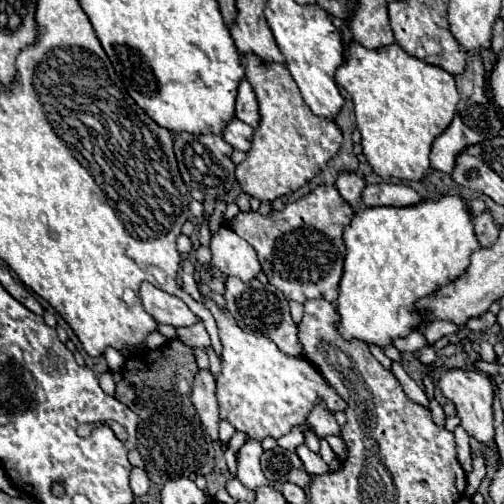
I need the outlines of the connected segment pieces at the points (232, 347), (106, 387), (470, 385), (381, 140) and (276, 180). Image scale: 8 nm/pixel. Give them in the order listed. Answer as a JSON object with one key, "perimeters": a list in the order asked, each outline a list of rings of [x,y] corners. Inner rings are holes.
{"perimeters":[[[[204,296],[204,304],[216,318],[224,346],[222,372],[216,380],[220,418],[228,420],[236,430],[246,432],[248,438],[264,440],[266,436],[280,438],[282,434],[288,434],[318,402],[324,402],[330,414],[346,412],[344,398],[324,380],[322,372],[310,360],[282,354],[278,346],[266,336],[242,332],[232,314],[222,312],[210,296]]],[[[107,371],[100,376],[100,386],[106,394],[115,394],[116,384],[121,380],[121,373]]],[[[452,368],[448,372],[442,374],[440,378],[440,390],[442,394],[452,400],[456,404],[456,412],[458,412],[458,418],[460,418],[460,424],[464,426],[464,430],[476,438],[478,442],[494,448],[496,448],[496,442],[494,442],[494,416],[492,416],[492,404],[494,404],[494,382],[482,374],[482,372],[470,372],[470,370],[464,370],[464,368]]],[[[392,44],[384,50],[366,50],[364,46],[350,46],[350,60],[342,64],[336,72],[336,80],[344,86],[356,106],[356,122],[362,134],[362,148],[372,170],[382,178],[414,180],[420,182],[430,166],[430,148],[432,142],[450,126],[460,94],[454,84],[454,76],[446,70],[420,62],[418,58],[408,56],[398,44]]],[[[242,56],[242,64],[256,92],[262,120],[254,130],[248,158],[236,166],[236,180],[248,196],[260,202],[274,202],[280,196],[296,192],[326,168],[342,144],[342,132],[332,120],[312,114],[284,64],[266,68],[260,66],[262,62],[256,56]]]]}

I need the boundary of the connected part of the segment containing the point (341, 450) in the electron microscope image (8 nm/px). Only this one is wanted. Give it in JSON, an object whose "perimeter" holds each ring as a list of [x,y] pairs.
{"perimeter":[[[338,436],[326,438],[326,440],[328,440],[328,444],[332,446],[332,450],[338,454],[338,458],[340,458],[340,460],[346,460],[346,454],[348,454],[348,446],[346,446],[346,442],[344,442],[342,438],[338,438]]]}

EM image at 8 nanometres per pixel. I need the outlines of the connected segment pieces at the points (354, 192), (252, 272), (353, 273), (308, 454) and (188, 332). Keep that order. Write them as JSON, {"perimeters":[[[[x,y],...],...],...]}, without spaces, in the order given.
{"perimeters":[[[[340,172],[338,180],[336,180],[336,190],[340,192],[340,196],[354,208],[362,208],[362,190],[364,190],[366,182],[362,178],[358,178],[352,172]]],[[[222,226],[216,232],[216,236],[210,240],[210,250],[212,266],[226,276],[236,276],[242,282],[250,282],[262,270],[256,250],[228,226]]],[[[444,196],[440,200],[426,200],[422,204],[416,204],[416,206],[408,206],[408,208],[392,208],[392,206],[382,206],[382,208],[362,208],[360,212],[354,214],[350,226],[344,230],[344,244],[346,244],[346,260],[344,260],[344,272],[342,272],[342,278],[340,278],[340,292],[338,292],[338,300],[336,300],[336,312],[338,312],[338,332],[342,338],[346,340],[360,340],[364,344],[374,344],[374,346],[380,346],[380,348],[386,348],[386,346],[392,346],[392,342],[396,338],[404,338],[408,336],[410,332],[418,330],[420,324],[423,321],[424,316],[420,315],[416,306],[416,302],[420,298],[426,298],[430,294],[434,294],[440,286],[446,286],[448,282],[454,282],[460,274],[464,274],[464,270],[468,268],[470,264],[470,254],[474,250],[480,248],[478,240],[476,240],[476,234],[474,234],[474,224],[472,224],[472,216],[466,208],[466,204],[456,198],[456,196]]],[[[298,446],[298,448],[296,448],[296,454],[300,456],[300,460],[302,460],[302,464],[304,464],[304,470],[306,470],[310,476],[328,472],[328,466],[324,466],[324,460],[322,460],[318,454],[314,454],[308,446]]],[[[198,323],[178,328],[176,332],[178,332],[178,338],[182,338],[182,342],[192,346],[192,348],[206,350],[210,346],[210,336],[206,328],[201,328],[201,325],[198,325]]]]}

